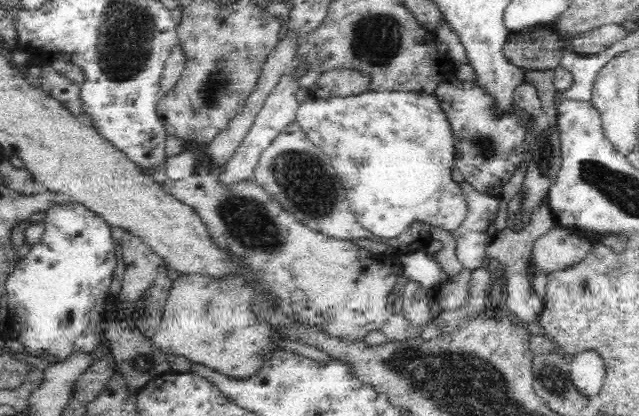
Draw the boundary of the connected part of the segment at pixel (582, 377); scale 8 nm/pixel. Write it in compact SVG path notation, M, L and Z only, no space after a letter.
M592 351L575 354L569 363L570 380L585 399L598 395L605 383L605 363Z

